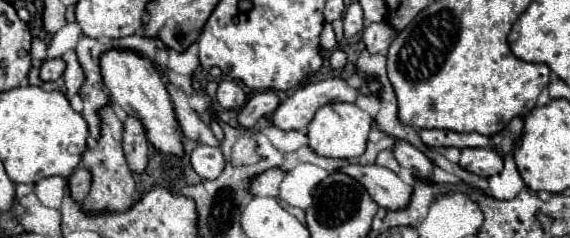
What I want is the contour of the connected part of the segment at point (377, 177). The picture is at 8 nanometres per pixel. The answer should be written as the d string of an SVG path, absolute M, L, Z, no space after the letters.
M349 165L349 167L343 167L341 171L345 171L347 175L353 175L353 179L357 179L369 191L371 199L387 211L405 209L409 199L411 199L413 185L403 183L387 167L381 167L381 165Z

